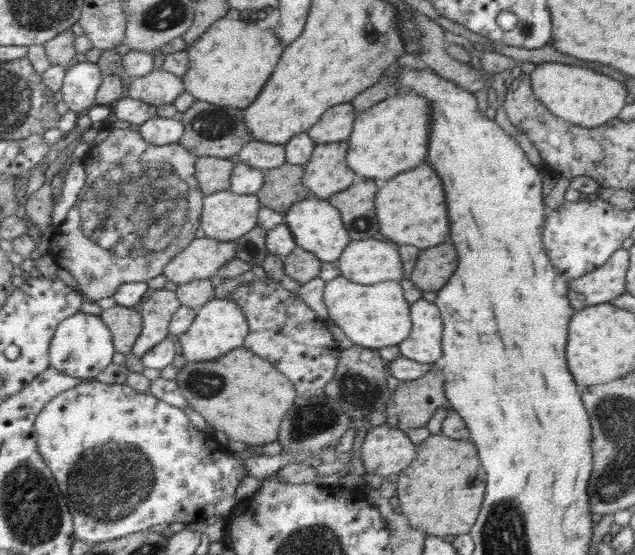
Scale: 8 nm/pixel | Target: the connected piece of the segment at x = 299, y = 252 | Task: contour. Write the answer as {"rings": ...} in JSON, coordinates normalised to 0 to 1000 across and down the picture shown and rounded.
{"rings":[[[468,443],[454,461],[447,461],[447,479],[455,499],[474,512],[487,510],[506,495],[510,468],[498,456]]]}

